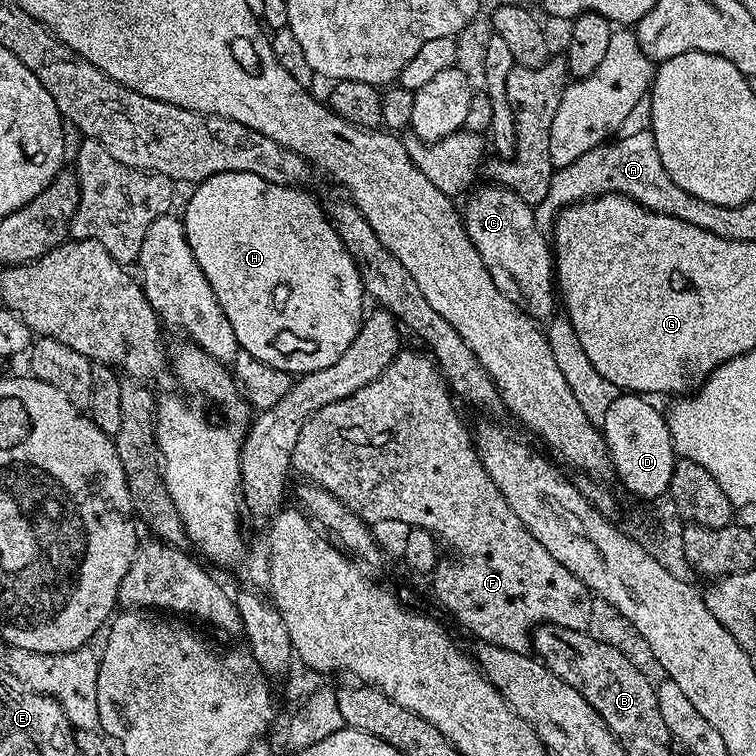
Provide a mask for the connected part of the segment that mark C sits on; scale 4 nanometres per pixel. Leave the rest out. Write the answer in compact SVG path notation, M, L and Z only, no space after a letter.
M495 182L487 186L489 188L477 187L467 197L464 208L462 204L466 234L478 254L482 254L482 262L486 270L490 270L490 278L494 278L494 286L533 320L551 321L552 311L558 308L558 296L554 291L554 252L549 237L538 226L533 205Z

